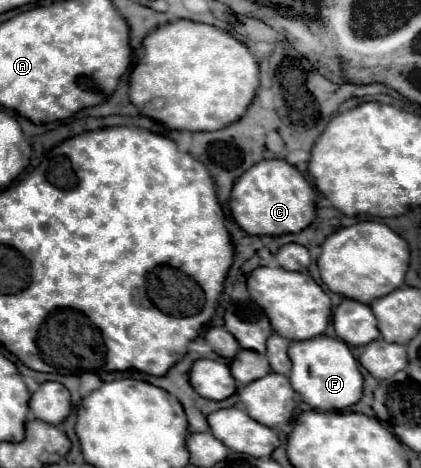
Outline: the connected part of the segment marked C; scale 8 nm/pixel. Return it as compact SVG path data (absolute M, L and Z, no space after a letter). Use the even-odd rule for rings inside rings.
M263 159L247 169L233 185L229 207L237 225L249 235L299 233L315 219L315 189L287 161Z

